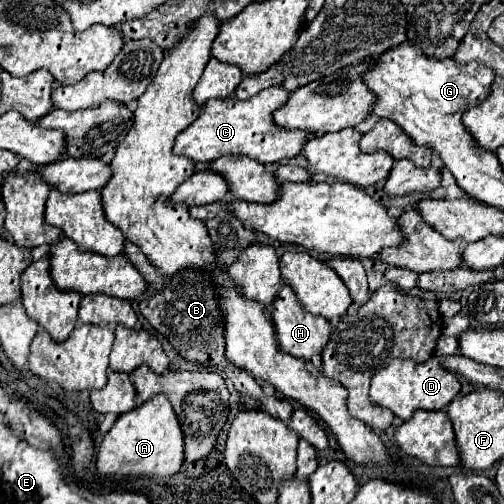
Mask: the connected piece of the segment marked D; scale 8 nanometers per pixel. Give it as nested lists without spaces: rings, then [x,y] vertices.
[[[437,356],[425,362],[393,360],[385,370],[371,380],[371,400],[383,408],[389,408],[401,420],[409,420],[415,410],[445,410],[447,404],[459,394],[461,384],[457,374],[443,368]]]

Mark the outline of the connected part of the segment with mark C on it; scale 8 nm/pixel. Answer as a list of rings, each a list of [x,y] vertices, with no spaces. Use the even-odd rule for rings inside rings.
[[[271,86],[245,102],[235,98],[209,100],[203,106],[201,116],[177,136],[173,152],[181,156],[189,156],[199,164],[209,164],[227,154],[243,154],[261,164],[291,160],[301,154],[303,146],[313,134],[307,130],[287,130],[273,122],[273,112],[279,110],[287,100],[289,100],[289,92],[277,86]]]

